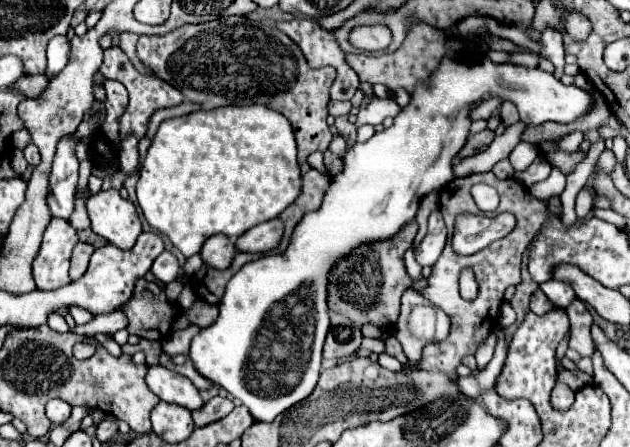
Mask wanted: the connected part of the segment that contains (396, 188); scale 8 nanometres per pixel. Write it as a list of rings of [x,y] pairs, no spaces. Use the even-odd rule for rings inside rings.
[[[482,57],[478,65],[468,67],[464,63],[444,59],[434,73],[434,79],[430,79],[430,87],[418,87],[418,91],[412,93],[410,105],[400,111],[392,127],[372,135],[364,143],[356,143],[346,151],[342,159],[344,167],[330,179],[322,205],[316,211],[308,211],[300,219],[298,227],[294,227],[286,251],[264,255],[256,261],[246,263],[242,271],[238,271],[228,281],[226,293],[218,305],[218,319],[192,339],[190,359],[194,361],[194,367],[212,383],[224,387],[228,393],[240,399],[242,405],[248,407],[254,421],[270,423],[282,411],[306,399],[314,391],[320,375],[322,347],[330,329],[328,283],[334,267],[358,247],[388,241],[398,235],[410,221],[416,219],[420,201],[428,193],[440,191],[454,179],[452,159],[464,147],[464,141],[468,137],[468,107],[492,95],[510,99],[518,107],[520,119],[526,125],[540,125],[544,121],[572,123],[588,115],[596,105],[594,89],[564,85],[552,73],[546,73],[542,69],[524,69],[514,67],[512,63],[494,65],[488,57]]]

